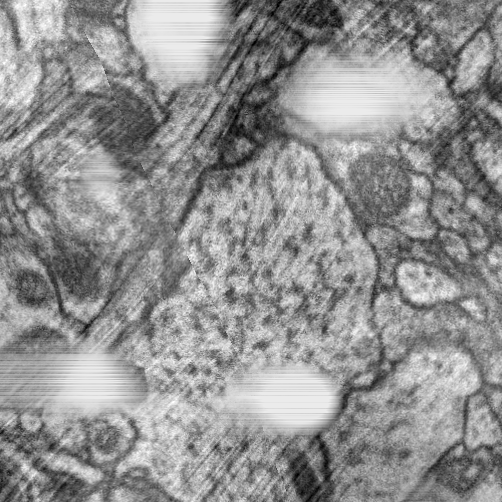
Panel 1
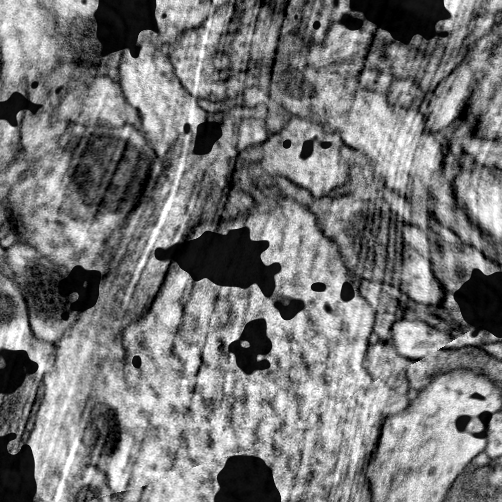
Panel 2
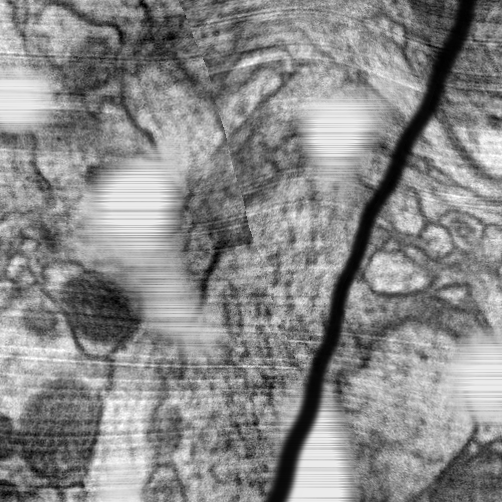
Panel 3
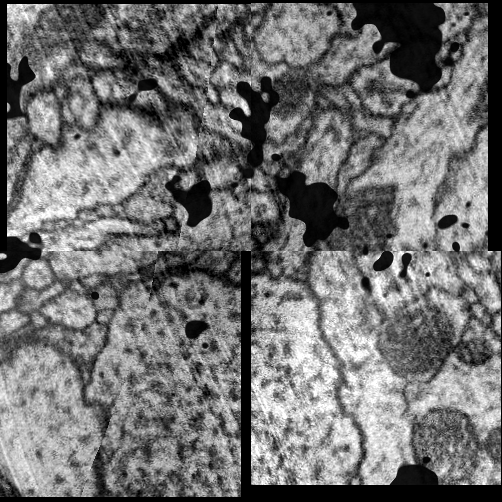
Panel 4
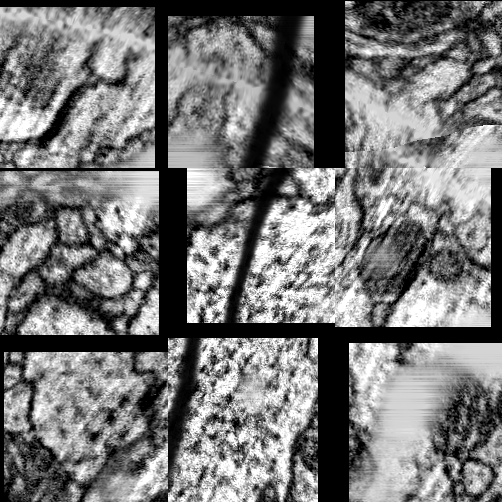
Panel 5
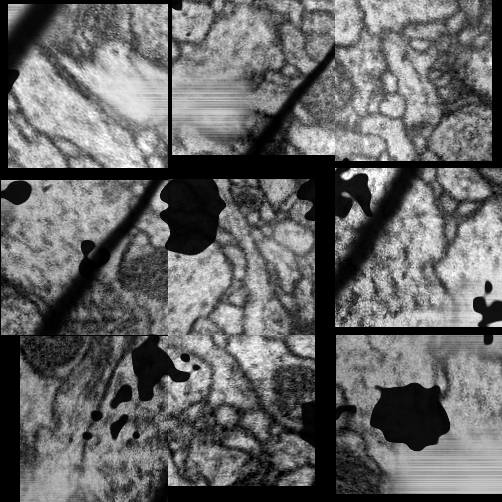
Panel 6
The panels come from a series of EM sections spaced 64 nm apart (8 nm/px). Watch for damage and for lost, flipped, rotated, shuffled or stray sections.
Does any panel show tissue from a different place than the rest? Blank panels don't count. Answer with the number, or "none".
none

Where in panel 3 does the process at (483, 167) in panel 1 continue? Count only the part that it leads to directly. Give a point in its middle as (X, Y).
(496, 146)

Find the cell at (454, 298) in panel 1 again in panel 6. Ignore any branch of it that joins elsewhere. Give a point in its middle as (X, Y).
(458, 179)

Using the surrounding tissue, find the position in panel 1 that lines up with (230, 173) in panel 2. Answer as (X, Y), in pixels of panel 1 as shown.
(233, 120)

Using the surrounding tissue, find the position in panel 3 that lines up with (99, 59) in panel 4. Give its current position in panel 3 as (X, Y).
(399, 16)

